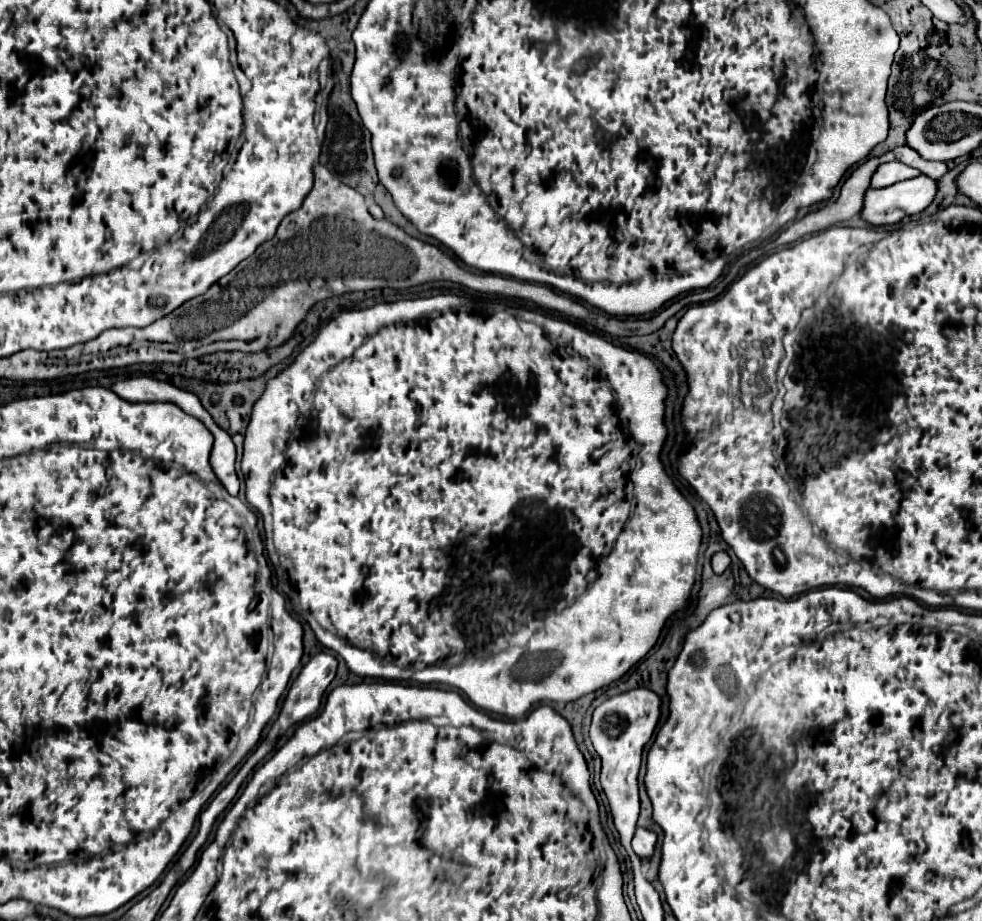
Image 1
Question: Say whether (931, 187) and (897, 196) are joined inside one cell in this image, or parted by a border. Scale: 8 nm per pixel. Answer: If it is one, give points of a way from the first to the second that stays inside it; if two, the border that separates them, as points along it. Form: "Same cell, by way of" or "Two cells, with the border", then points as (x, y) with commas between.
Same cell, by way of (914, 198)

